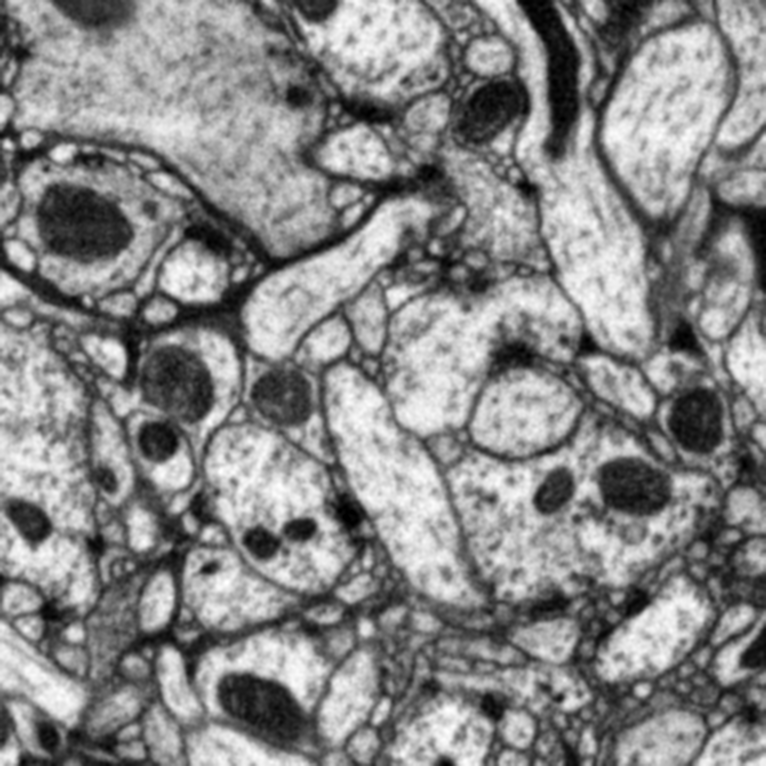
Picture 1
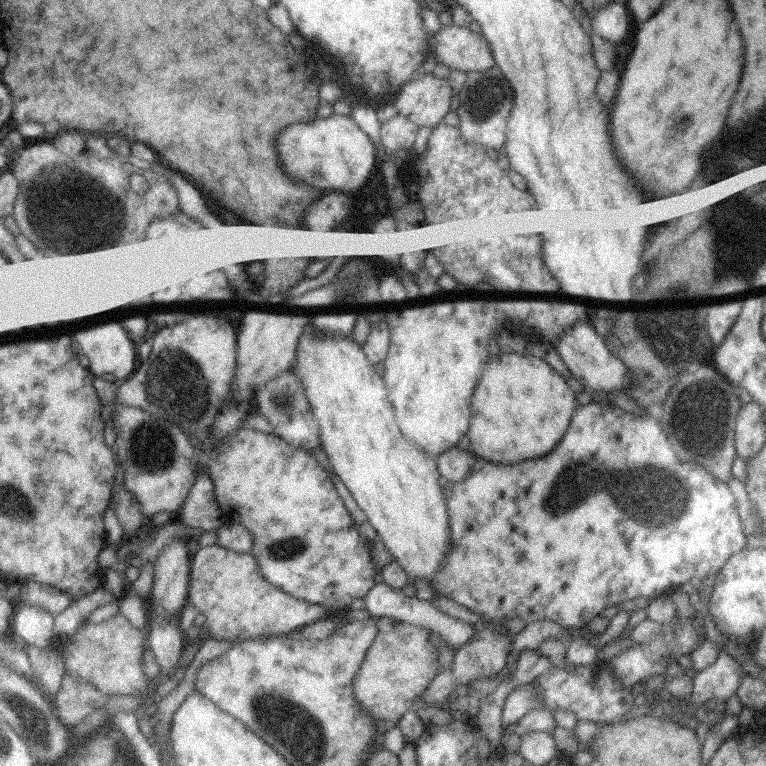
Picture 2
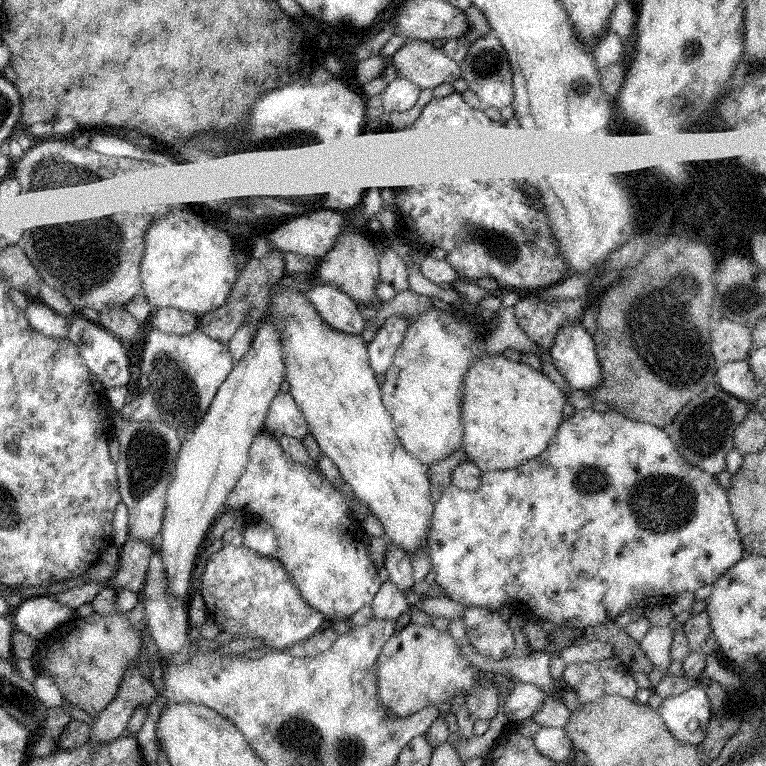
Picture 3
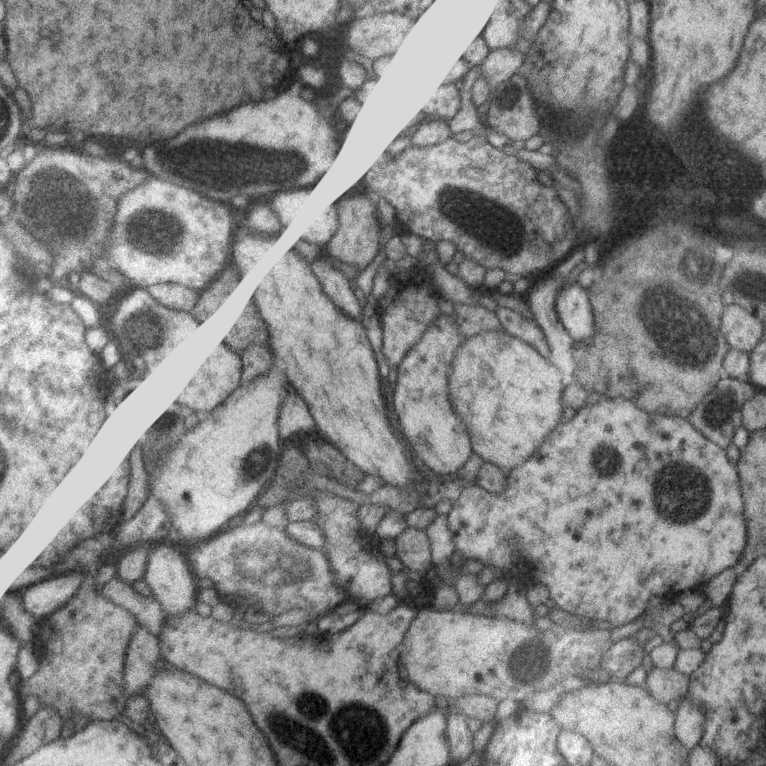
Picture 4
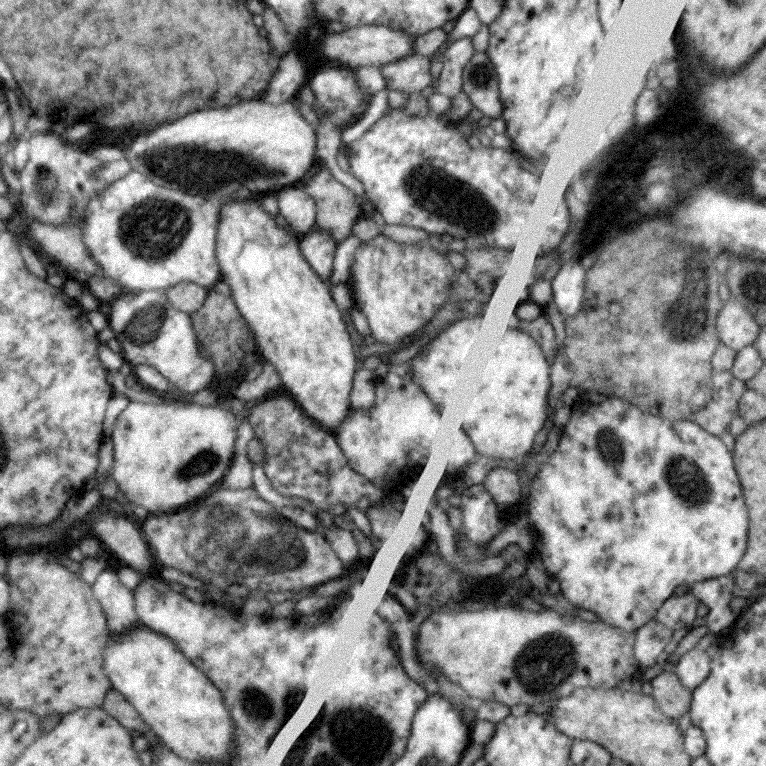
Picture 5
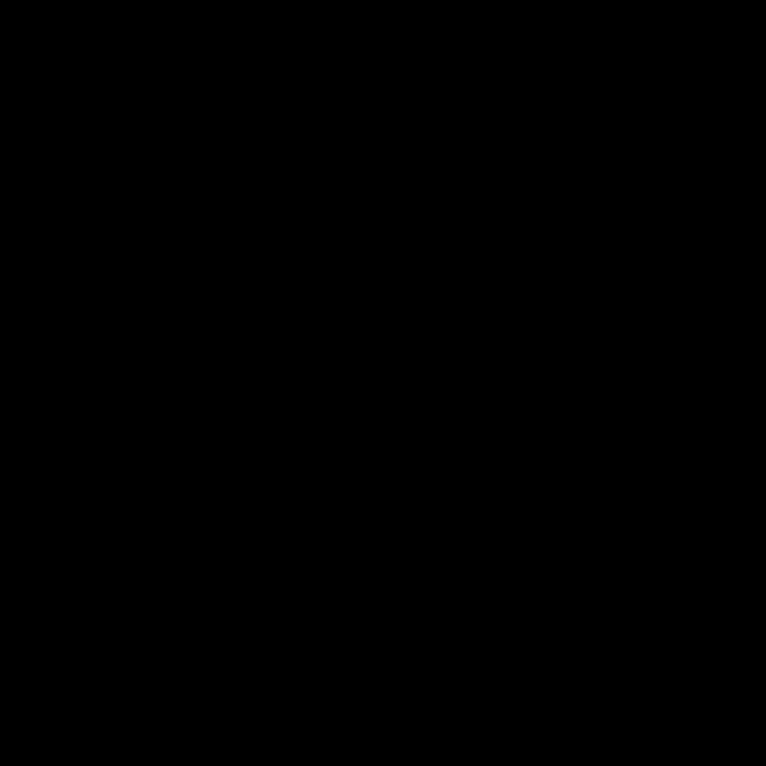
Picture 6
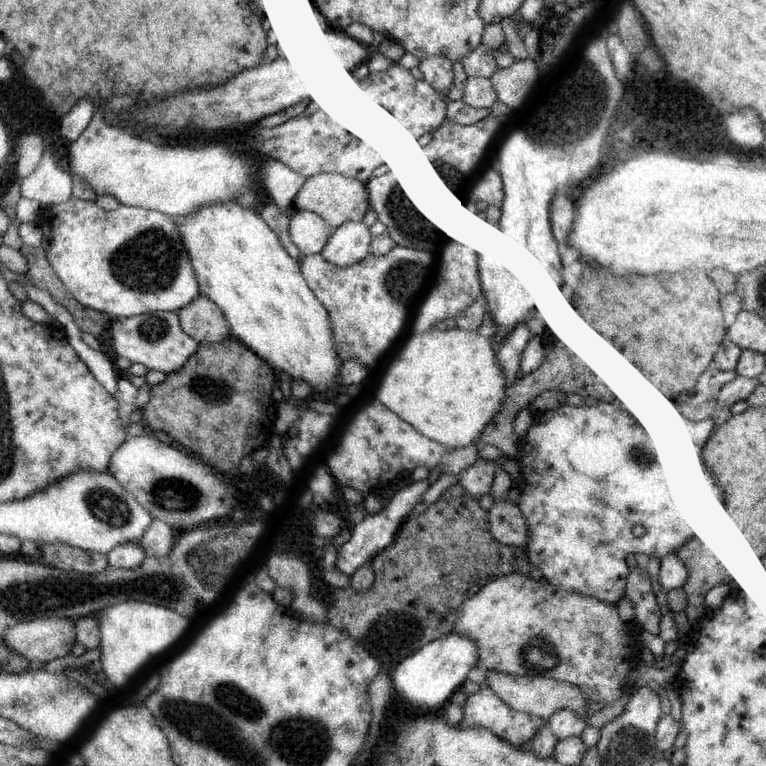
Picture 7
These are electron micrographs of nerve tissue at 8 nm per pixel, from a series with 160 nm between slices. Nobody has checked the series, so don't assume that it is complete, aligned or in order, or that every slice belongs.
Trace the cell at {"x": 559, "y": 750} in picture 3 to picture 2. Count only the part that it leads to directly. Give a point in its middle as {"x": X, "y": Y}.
{"x": 538, "y": 749}

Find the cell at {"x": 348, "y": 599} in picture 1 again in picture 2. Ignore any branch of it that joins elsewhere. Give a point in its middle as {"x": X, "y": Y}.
{"x": 383, "y": 600}

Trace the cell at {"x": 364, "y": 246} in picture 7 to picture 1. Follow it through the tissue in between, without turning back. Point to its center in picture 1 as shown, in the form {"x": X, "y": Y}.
{"x": 329, "y": 342}

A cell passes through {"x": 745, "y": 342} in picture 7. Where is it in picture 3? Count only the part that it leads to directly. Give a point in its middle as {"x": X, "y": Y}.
{"x": 730, "y": 342}

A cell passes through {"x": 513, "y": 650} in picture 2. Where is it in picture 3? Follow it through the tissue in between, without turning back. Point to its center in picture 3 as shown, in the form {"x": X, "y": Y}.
{"x": 482, "y": 745}

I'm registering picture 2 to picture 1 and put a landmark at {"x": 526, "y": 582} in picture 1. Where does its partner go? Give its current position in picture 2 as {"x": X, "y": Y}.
{"x": 530, "y": 599}

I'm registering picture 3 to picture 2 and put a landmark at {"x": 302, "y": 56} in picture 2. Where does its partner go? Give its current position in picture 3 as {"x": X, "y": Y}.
{"x": 302, "y": 32}

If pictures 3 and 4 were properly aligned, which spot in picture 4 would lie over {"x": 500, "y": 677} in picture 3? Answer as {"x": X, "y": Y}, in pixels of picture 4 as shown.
{"x": 508, "y": 667}

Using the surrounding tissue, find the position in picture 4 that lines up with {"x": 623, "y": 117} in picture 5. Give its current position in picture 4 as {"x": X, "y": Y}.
{"x": 613, "y": 113}

